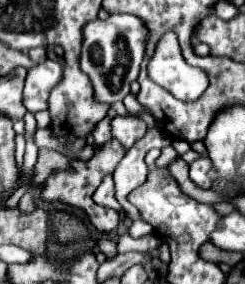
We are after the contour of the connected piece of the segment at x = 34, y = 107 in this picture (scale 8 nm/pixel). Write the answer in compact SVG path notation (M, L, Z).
M47 59L45 63L27 71L25 91L23 91L25 109L31 113L47 109L49 93L61 81L61 75L63 75L63 67L51 59Z

